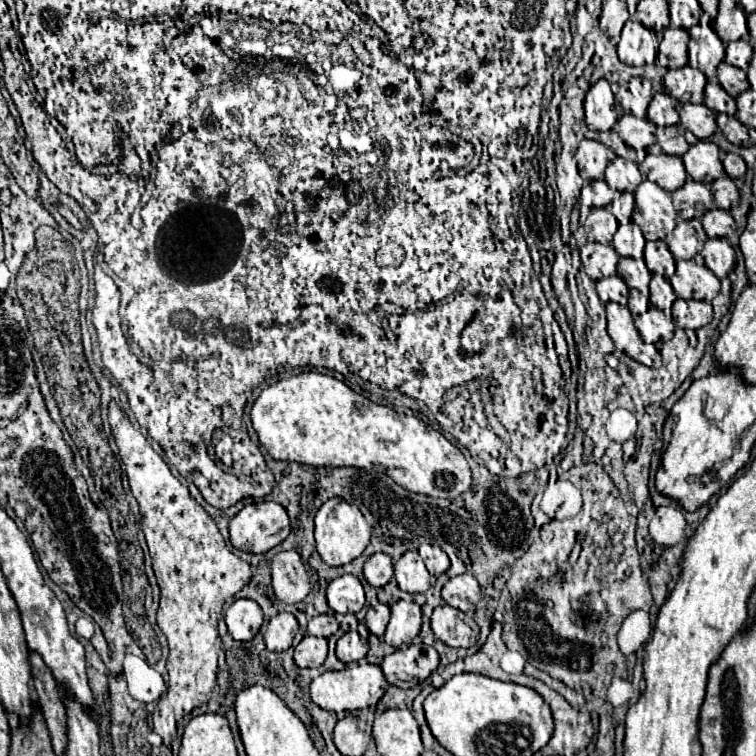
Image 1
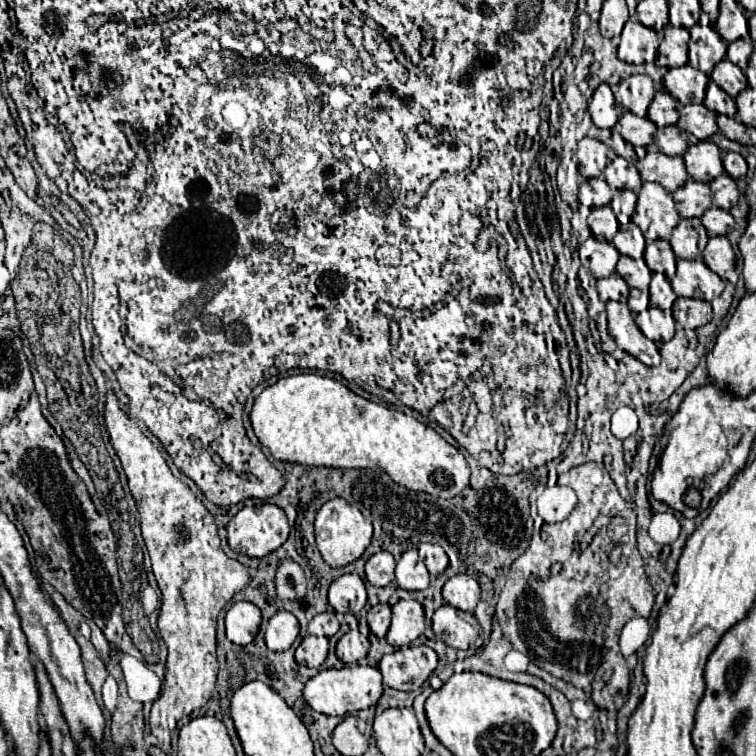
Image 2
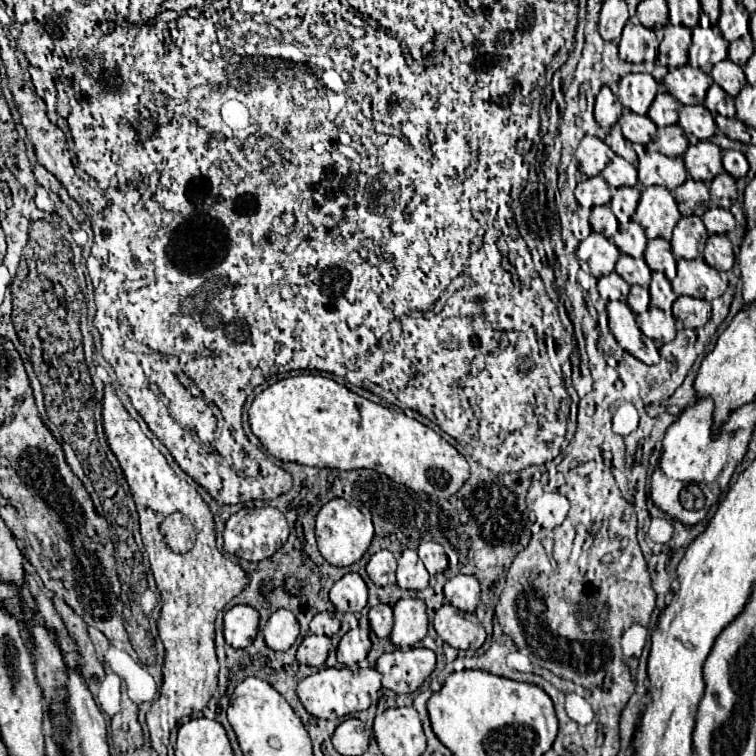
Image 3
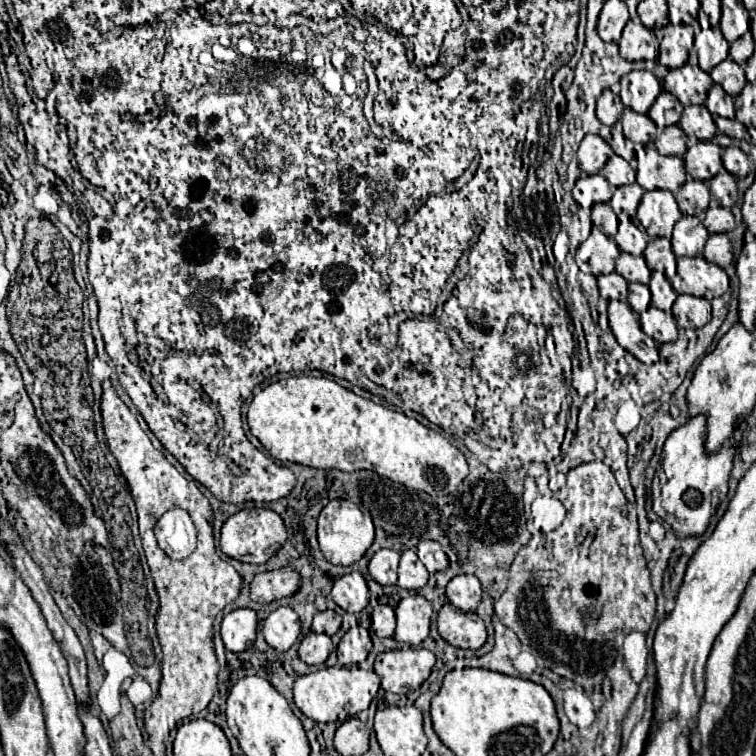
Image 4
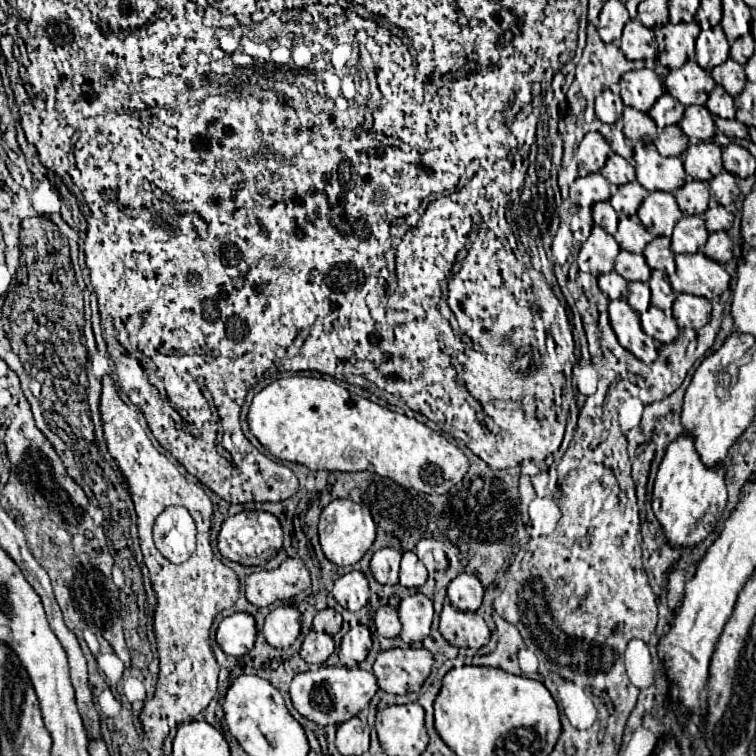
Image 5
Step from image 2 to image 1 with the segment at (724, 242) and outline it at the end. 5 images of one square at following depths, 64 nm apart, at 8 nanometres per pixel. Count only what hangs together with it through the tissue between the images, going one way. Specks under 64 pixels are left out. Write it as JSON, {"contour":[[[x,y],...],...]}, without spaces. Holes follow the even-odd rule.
{"contour":[[[712,238],[712,240],[706,240],[702,248],[702,258],[704,258],[704,264],[718,278],[726,278],[728,272],[734,268],[736,252],[724,238]]]}

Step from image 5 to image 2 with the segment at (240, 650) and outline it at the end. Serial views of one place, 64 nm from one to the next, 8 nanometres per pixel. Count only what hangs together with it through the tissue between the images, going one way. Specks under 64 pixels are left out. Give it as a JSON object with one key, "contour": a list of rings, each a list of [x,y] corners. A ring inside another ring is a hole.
{"contour":[[[234,602],[226,612],[226,636],[234,644],[246,646],[258,634],[262,622],[260,608],[252,602]]]}

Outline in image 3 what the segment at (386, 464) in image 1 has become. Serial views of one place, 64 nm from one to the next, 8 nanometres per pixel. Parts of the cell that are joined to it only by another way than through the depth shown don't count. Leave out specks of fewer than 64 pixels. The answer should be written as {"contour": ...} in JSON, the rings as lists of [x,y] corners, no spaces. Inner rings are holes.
{"contour":[[[298,374],[278,380],[276,384],[262,390],[252,406],[250,406],[250,426],[262,446],[274,458],[282,462],[298,462],[316,468],[338,468],[338,470],[356,470],[370,468],[386,474],[398,484],[412,488],[416,492],[426,492],[438,498],[450,498],[456,494],[462,484],[468,480],[470,470],[466,458],[448,444],[438,432],[420,424],[414,418],[408,418],[402,412],[370,402],[346,386],[338,384],[332,378],[324,378],[320,374]]]}

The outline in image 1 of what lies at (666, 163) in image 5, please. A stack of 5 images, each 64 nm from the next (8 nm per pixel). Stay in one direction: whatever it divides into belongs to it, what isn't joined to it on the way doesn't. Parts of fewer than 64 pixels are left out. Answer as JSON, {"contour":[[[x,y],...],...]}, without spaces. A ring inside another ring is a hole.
{"contour":[[[648,154],[644,162],[640,164],[640,172],[666,192],[674,192],[680,186],[684,186],[688,174],[684,170],[680,156],[668,156],[668,154]]]}

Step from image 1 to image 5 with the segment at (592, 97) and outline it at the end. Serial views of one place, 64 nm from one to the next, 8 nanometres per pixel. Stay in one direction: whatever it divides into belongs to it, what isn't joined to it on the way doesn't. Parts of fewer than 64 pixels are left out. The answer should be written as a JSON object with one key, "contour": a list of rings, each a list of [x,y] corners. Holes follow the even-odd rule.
{"contour":[[[610,90],[602,92],[596,98],[596,116],[604,122],[604,124],[614,124],[618,118],[622,118],[624,104],[618,96],[614,96]]]}

